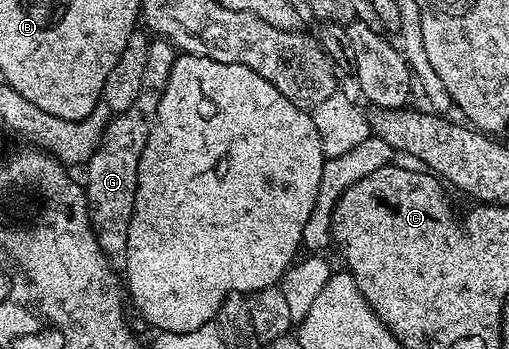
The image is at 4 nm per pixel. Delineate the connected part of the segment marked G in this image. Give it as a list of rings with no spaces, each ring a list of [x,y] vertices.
[[[154,39],[154,42],[149,42],[142,90],[140,95],[136,95],[136,103],[132,103],[128,111],[113,114],[106,122],[102,142],[84,166],[84,192],[90,210],[90,226],[98,237],[99,248],[114,263],[121,262],[126,256],[128,227],[132,223],[132,211],[136,203],[140,155],[144,151],[144,143],[148,143],[148,135],[154,126],[158,104],[162,98],[162,88],[168,83],[175,56],[176,50],[169,41]]]

